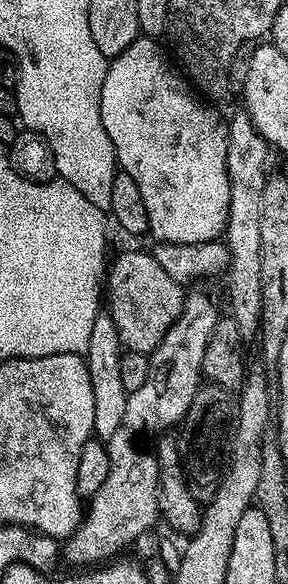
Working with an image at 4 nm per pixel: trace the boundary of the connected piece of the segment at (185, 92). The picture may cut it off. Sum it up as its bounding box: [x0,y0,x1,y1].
[100,36,230,246]

